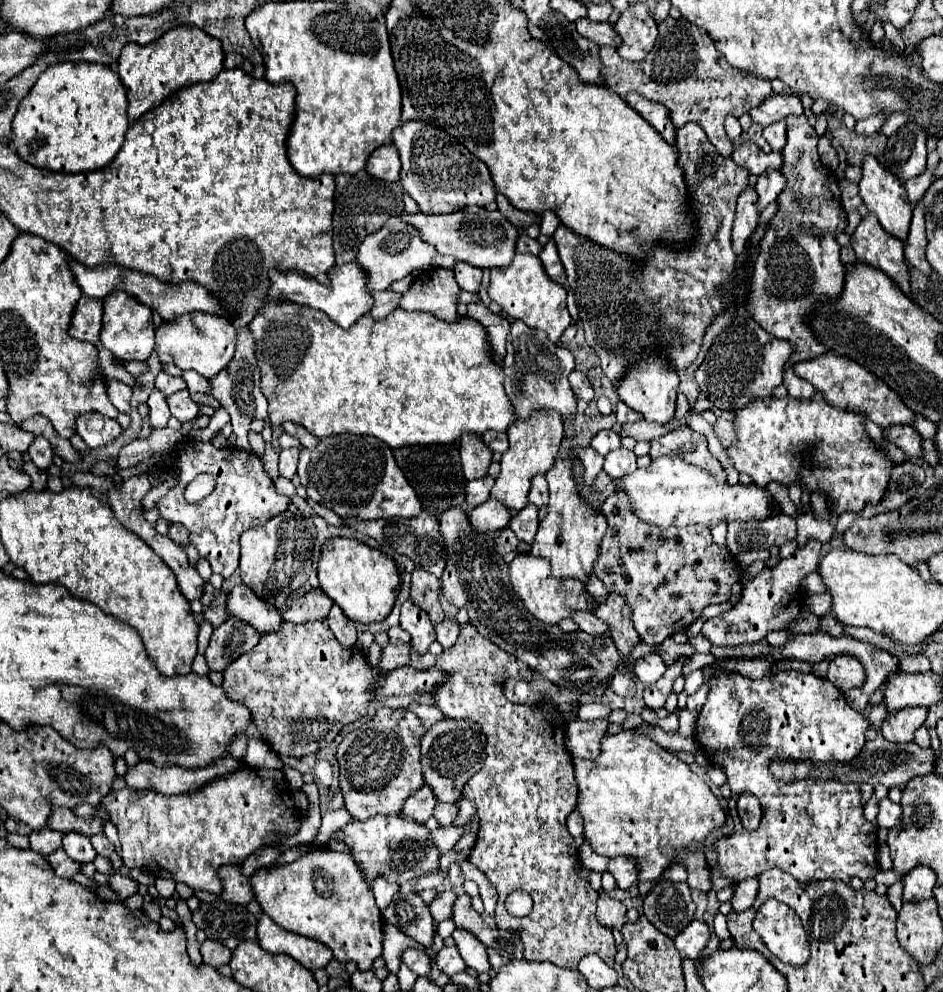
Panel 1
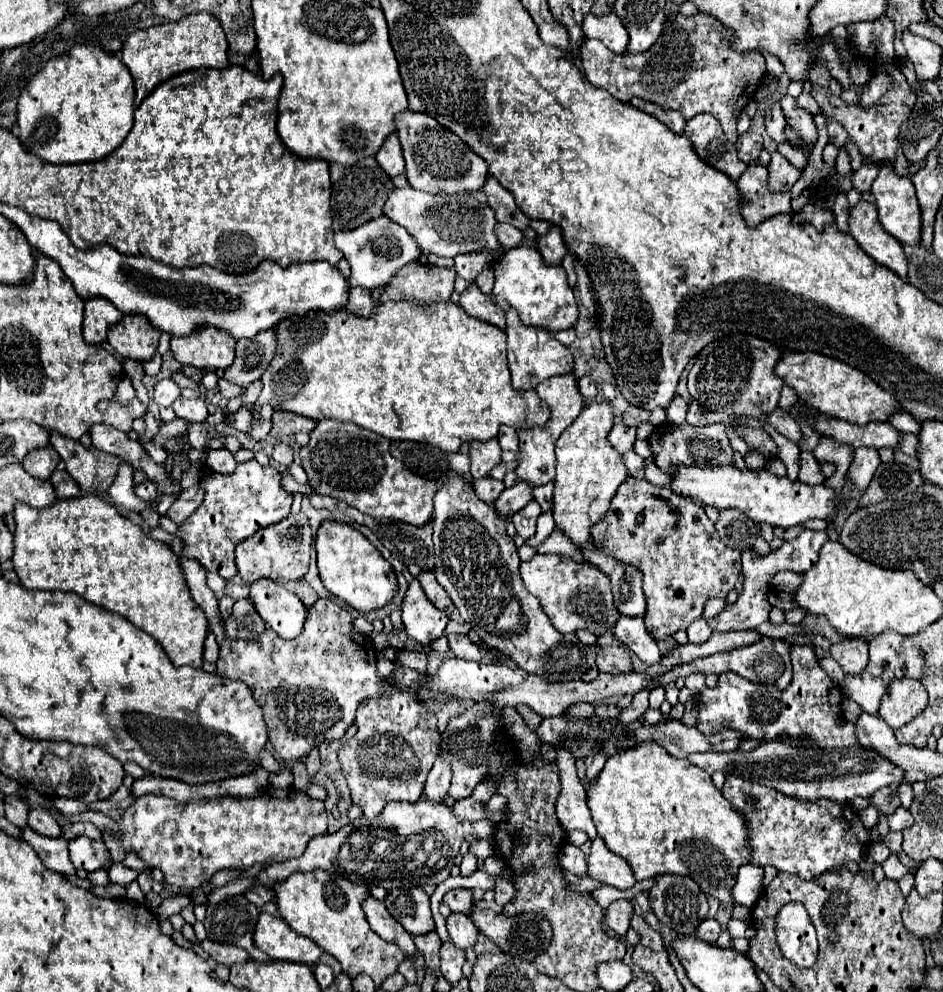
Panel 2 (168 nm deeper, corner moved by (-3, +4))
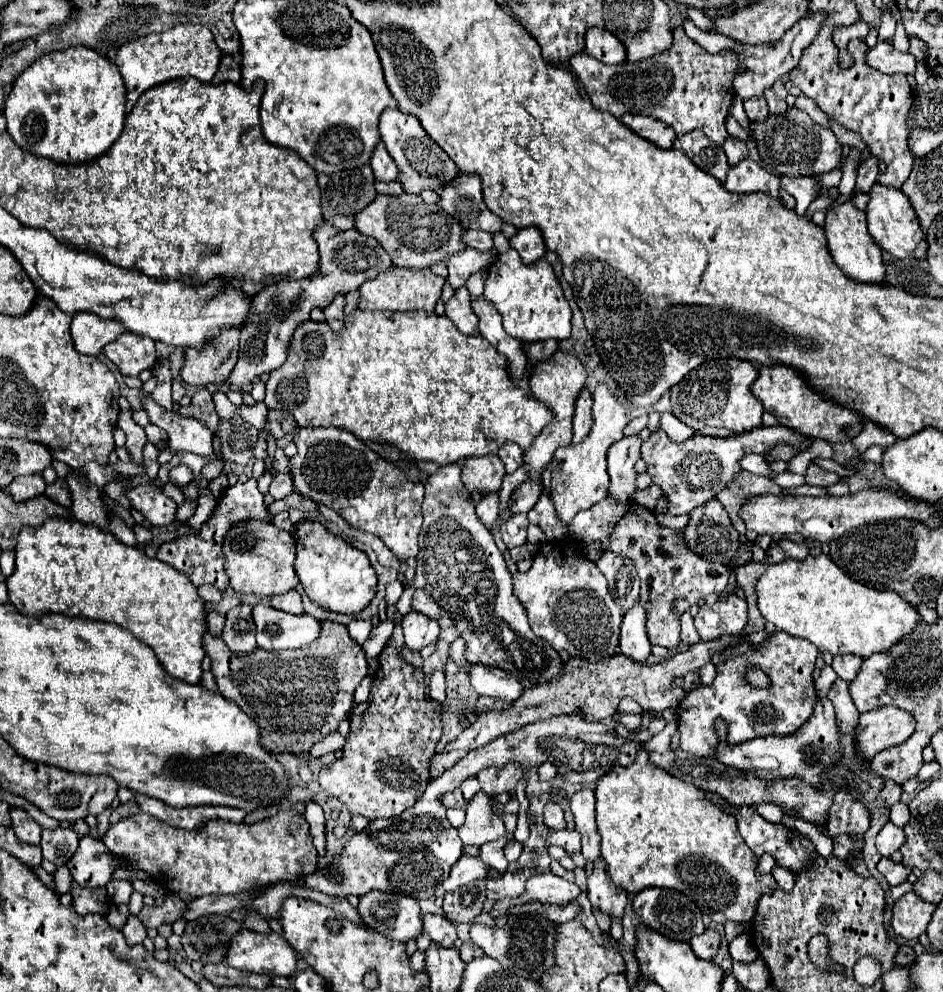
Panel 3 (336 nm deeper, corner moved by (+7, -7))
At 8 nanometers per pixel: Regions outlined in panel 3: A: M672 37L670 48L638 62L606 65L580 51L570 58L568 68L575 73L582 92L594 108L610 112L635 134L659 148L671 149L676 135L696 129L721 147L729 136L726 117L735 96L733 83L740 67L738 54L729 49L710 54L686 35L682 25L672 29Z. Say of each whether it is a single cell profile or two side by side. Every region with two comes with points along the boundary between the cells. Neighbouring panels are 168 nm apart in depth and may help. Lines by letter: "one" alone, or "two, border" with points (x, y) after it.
A: two, border (621, 119), (625, 113), (650, 115), (667, 123), (676, 134)

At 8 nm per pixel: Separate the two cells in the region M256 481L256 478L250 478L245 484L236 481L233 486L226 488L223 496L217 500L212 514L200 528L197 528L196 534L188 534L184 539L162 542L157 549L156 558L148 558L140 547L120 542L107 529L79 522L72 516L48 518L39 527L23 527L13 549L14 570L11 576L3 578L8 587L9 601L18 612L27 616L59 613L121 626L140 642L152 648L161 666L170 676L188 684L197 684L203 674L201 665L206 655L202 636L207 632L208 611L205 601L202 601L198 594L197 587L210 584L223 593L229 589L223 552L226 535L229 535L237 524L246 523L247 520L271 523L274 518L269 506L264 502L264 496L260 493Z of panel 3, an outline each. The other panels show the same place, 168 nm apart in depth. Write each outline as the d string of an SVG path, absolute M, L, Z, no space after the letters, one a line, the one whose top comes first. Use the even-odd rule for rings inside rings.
M250 478L245 484L236 481L233 486L226 488L223 496L217 500L212 514L200 528L197 528L196 534L188 534L184 539L162 542L157 549L156 559L170 564L185 574L194 586L210 584L224 593L230 588L229 579L227 579L224 569L225 552L223 552L223 545L226 535L229 535L232 528L237 527L237 524L246 523L247 520L271 523L272 518L274 518L274 515L269 511L269 506L264 502L264 496L260 493L256 481L256 478Z
M72 516L66 518L53 517L45 520L39 527L23 527L19 532L17 543L13 549L15 555L15 566L11 576L3 578L6 586L8 587L9 601L16 607L18 612L27 614L27 616L39 616L46 613L59 613L66 616L74 616L80 618L86 618L88 620L95 620L100 622L111 622L127 630L140 642L150 646L156 658L160 661L164 670L170 674L170 676L187 682L188 684L197 684L200 682L203 669L201 668L202 659L205 657L206 652L202 644L202 636L204 632L207 632L206 614L208 608L206 608L205 601L202 601L198 594L197 586L190 583L188 577L164 562L156 558L148 558L146 552L141 550L137 546L128 546L124 542L120 542L112 532L107 529L102 529L94 524L86 524L75 520Z

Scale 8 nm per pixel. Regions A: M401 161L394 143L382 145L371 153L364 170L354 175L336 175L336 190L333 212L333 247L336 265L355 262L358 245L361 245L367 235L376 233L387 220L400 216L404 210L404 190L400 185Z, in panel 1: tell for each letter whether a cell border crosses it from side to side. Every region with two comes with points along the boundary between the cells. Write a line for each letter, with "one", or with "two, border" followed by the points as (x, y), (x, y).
A: two, border (365, 169), (367, 173), (382, 180), (399, 182)

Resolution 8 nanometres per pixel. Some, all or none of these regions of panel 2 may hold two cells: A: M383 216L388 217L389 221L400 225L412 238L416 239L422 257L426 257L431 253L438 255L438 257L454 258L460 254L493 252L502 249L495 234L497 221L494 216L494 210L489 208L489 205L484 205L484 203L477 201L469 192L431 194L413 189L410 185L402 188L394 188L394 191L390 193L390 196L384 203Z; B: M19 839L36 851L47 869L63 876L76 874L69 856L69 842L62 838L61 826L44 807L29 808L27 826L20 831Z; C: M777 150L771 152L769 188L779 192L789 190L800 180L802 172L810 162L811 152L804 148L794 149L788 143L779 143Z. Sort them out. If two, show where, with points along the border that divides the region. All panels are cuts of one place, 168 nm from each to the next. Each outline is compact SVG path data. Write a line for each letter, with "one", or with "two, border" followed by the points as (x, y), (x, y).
A: one
B: two, border (27, 826), (46, 836), (61, 837)
C: two, border (777, 150), (792, 164), (802, 170)

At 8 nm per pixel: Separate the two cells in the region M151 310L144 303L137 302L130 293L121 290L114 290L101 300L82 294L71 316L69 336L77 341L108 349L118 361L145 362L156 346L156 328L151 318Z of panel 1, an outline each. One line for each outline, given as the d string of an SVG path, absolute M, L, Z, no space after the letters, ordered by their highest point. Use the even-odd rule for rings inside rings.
M114 290L102 297L103 315L100 331L100 346L108 349L118 361L127 362L137 360L145 362L156 346L155 325L151 318L152 309L137 302L130 293Z
M82 294L74 307L68 327L69 336L77 341L100 347L103 308L100 299Z

